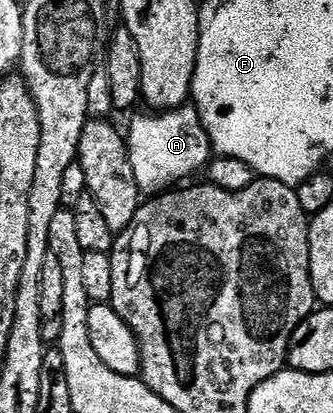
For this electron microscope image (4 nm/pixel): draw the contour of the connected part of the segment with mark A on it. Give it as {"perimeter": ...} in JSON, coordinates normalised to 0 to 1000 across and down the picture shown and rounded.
{"perimeter":[[[556,257],[444,278],[456,281],[402,283],[384,320],[378,310],[384,380],[423,467],[489,470],[544,441],[574,438],[586,416],[610,419],[643,370],[586,259]]]}

